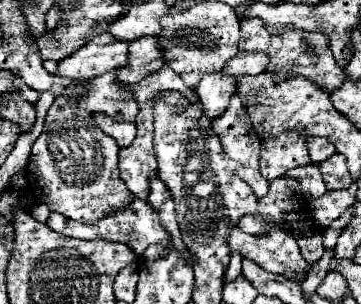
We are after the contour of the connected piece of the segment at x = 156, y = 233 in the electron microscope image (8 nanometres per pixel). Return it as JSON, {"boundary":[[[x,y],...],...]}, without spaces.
{"boundary":[[[135,200],[131,204],[131,208],[127,210],[119,210],[119,212],[113,212],[111,216],[105,216],[103,220],[99,220],[97,224],[79,224],[79,222],[73,222],[65,216],[59,216],[57,212],[53,212],[47,220],[47,226],[63,236],[69,236],[69,238],[79,238],[79,240],[107,240],[107,242],[121,242],[121,244],[127,244],[129,248],[133,248],[137,254],[143,254],[147,246],[151,244],[163,244],[169,248],[169,234],[167,230],[161,226],[161,220],[157,216],[157,212],[145,202],[145,200]]]}

